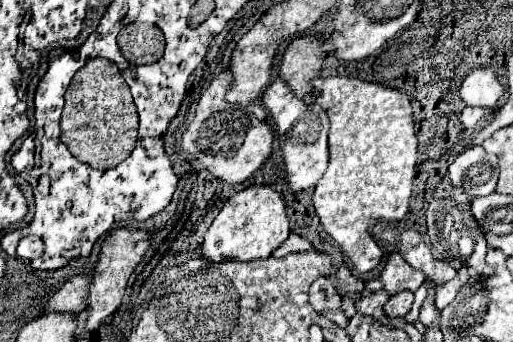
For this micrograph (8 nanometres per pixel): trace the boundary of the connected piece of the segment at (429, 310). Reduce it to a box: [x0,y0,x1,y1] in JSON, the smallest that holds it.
[419,288,439,326]

